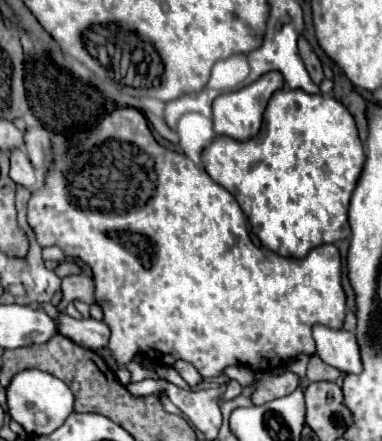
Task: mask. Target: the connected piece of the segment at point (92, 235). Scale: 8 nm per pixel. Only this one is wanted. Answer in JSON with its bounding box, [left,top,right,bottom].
[28,108,346,378]

